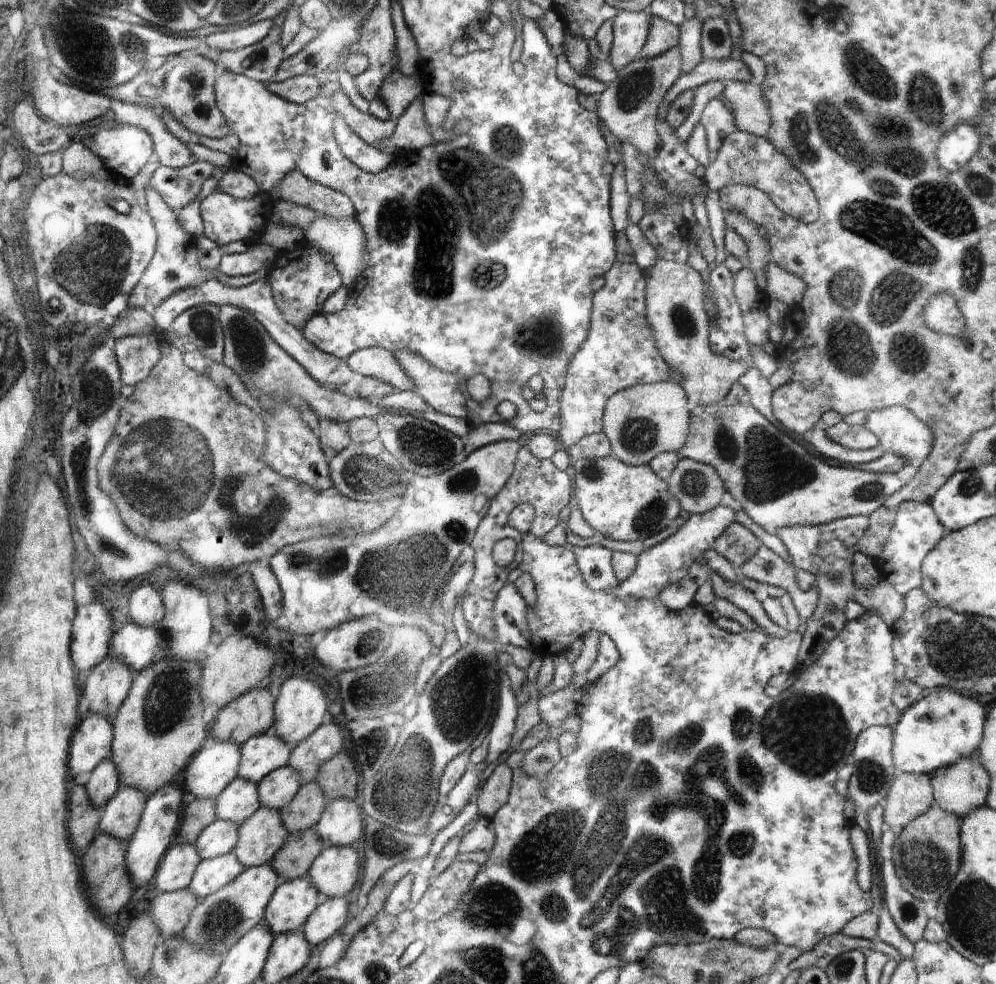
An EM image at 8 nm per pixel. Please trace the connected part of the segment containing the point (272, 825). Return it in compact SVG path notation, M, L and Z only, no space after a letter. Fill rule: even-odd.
M264 807L251 814L238 828L239 840L233 853L244 868L259 867L274 860L290 837L279 811Z

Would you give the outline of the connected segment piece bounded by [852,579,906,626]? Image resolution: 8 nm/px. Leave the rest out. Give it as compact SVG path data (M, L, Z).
M884 579L869 591L865 588L855 588L852 598L866 611L877 612L888 626L898 624L905 612L906 598L892 586L891 582Z

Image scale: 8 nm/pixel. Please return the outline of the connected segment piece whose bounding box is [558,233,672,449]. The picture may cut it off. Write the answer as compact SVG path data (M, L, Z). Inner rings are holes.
M625 233L617 234L616 246L618 260L606 274L603 274L605 285L600 294L594 294L594 309L590 314L592 338L588 338L588 342L584 341L584 350L579 350L580 354L576 353L567 366L568 390L564 390L564 398L559 398L559 402L564 402L564 430L559 430L558 442L564 449L576 444L585 436L602 433L603 410L607 400L614 393L639 382L650 384L672 380L668 376L668 366L664 364L664 358L656 346L654 330L647 321L647 316L644 316L644 304L647 304L647 300L644 300L644 288L647 288L647 280L642 276L642 270L635 261L635 253Z

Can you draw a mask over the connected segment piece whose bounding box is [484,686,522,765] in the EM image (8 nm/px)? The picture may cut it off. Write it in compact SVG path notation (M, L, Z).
M506 686L500 689L500 706L486 732L490 742L488 742L489 753L484 765L496 764L498 758L511 746L512 735L516 728L516 710L519 709L516 706L520 705L516 704L516 698L522 697Z

